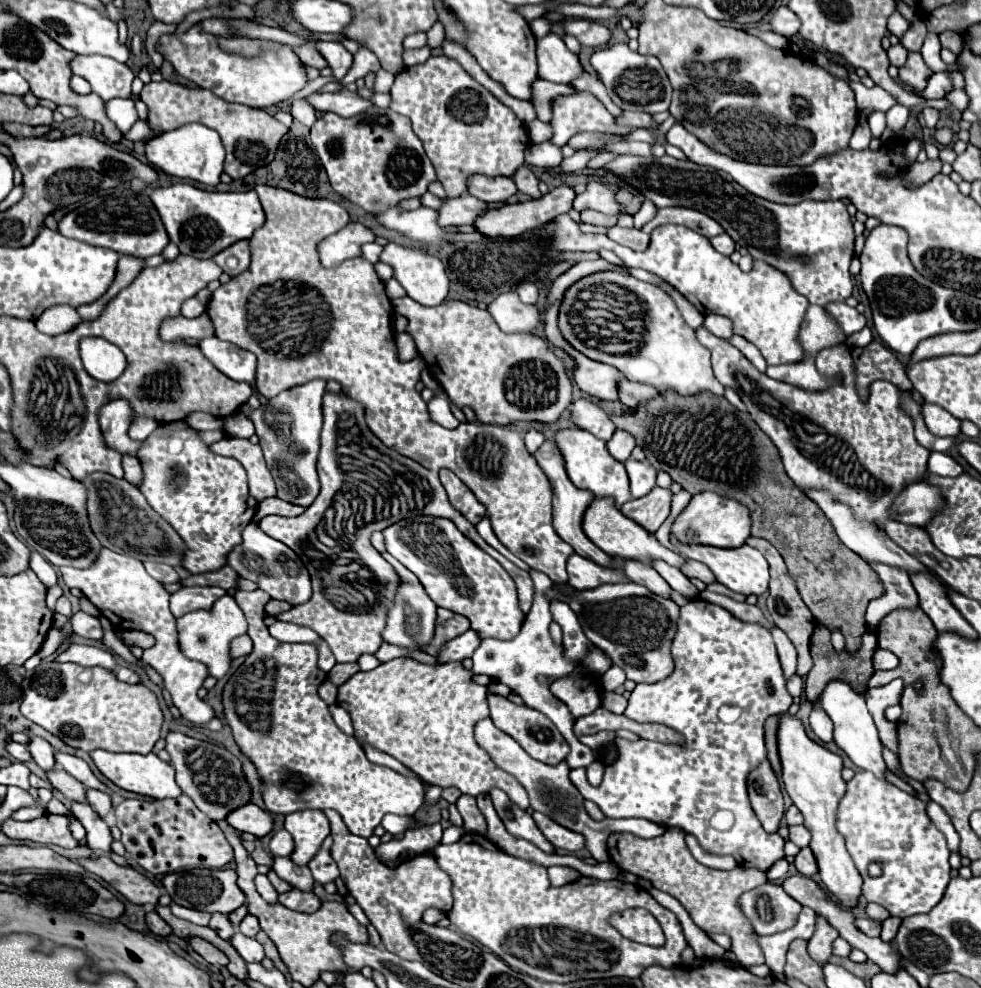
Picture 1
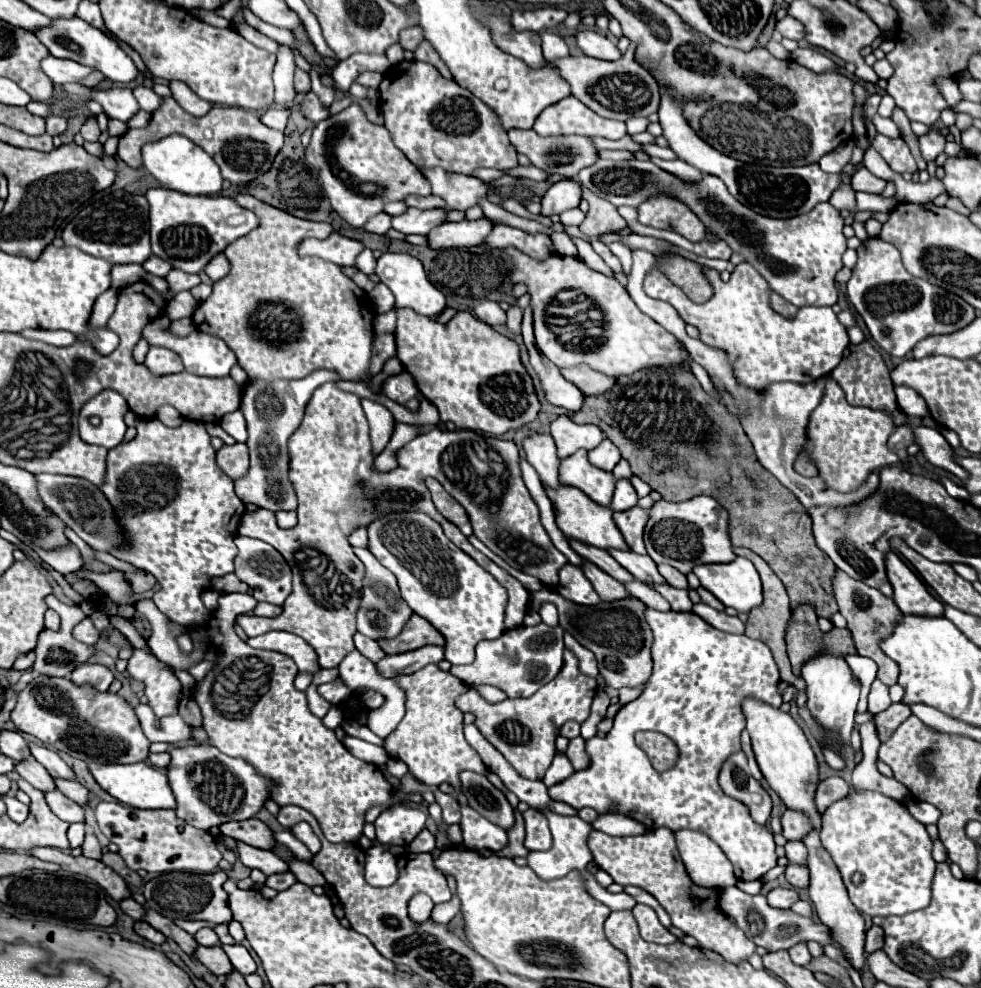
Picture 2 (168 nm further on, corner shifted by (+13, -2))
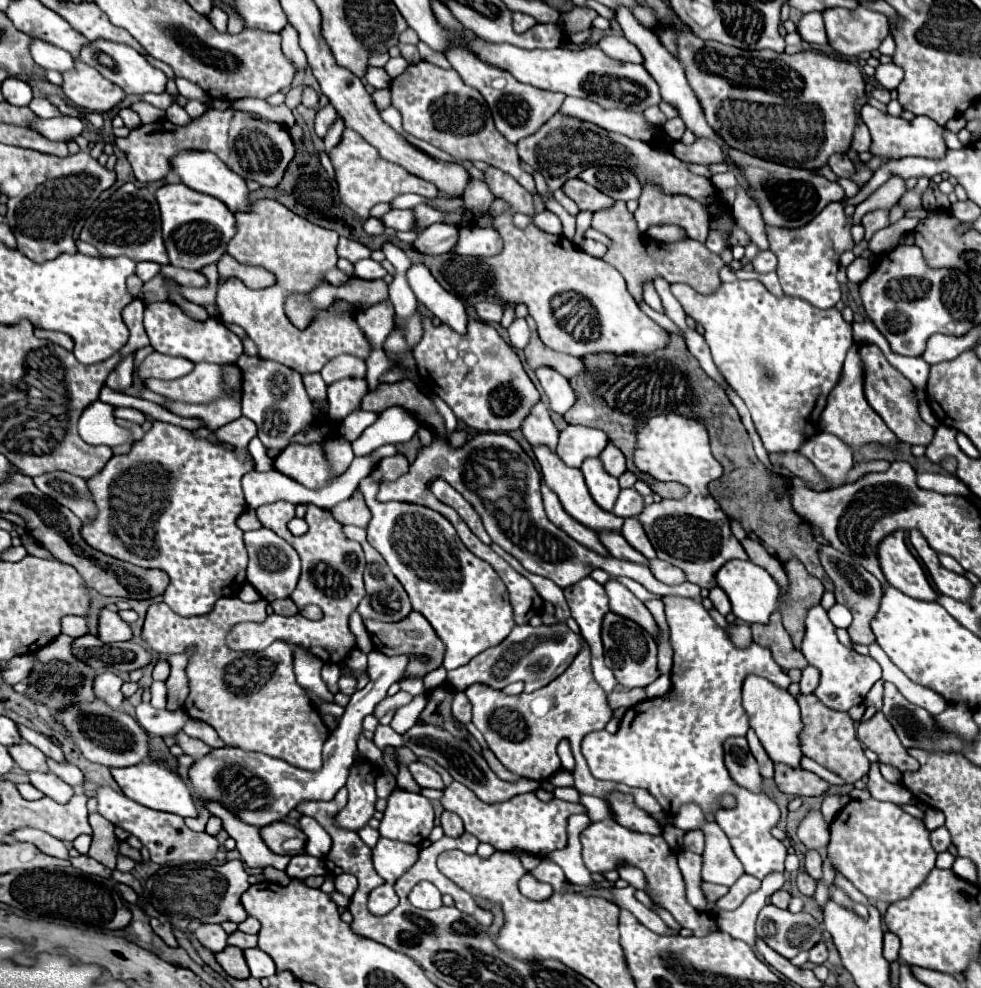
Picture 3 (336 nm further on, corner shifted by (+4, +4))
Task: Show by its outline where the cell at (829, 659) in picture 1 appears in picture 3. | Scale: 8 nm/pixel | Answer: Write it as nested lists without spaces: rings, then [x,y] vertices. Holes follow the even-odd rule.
[[[797,558],[787,560],[783,568],[789,578],[789,588],[785,594],[779,596],[779,612],[783,618],[783,626],[789,632],[795,648],[799,648],[805,636],[803,618],[807,610],[821,600],[821,594],[825,592],[825,588],[821,580],[811,576]]]

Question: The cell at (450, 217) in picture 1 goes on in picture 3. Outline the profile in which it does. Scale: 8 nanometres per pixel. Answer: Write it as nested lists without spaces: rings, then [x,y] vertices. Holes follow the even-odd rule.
[[[389,210],[379,218],[383,226],[393,230],[411,230],[413,228],[413,212],[411,210]]]

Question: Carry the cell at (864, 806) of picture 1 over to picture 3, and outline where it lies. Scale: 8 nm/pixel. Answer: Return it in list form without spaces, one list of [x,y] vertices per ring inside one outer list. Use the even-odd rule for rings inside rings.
[[[851,800],[831,824],[827,854],[837,870],[869,900],[897,902],[907,898],[935,868],[937,852],[931,848],[923,822],[903,812],[893,802]]]

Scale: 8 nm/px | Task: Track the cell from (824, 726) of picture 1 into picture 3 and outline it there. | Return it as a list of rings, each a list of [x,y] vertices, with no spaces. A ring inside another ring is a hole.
[[[805,666],[803,670],[803,676],[801,676],[801,694],[809,694],[809,692],[815,692],[815,688],[819,686],[819,670],[813,668],[813,666]]]

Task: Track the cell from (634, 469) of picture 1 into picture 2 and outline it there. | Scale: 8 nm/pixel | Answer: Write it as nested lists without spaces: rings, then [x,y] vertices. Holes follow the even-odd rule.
[[[620,478],[616,482],[616,492],[614,492],[610,508],[622,512],[622,510],[628,510],[628,508],[636,506],[636,502],[638,502],[638,496],[636,496],[636,490],[634,490],[632,482],[628,478]]]

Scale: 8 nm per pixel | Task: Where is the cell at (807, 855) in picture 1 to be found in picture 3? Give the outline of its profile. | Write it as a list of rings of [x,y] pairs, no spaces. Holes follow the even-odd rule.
[[[799,872],[799,876],[797,876],[797,888],[799,888],[799,892],[801,892],[803,896],[813,896],[817,884],[815,884],[815,880],[811,880],[805,872]]]

